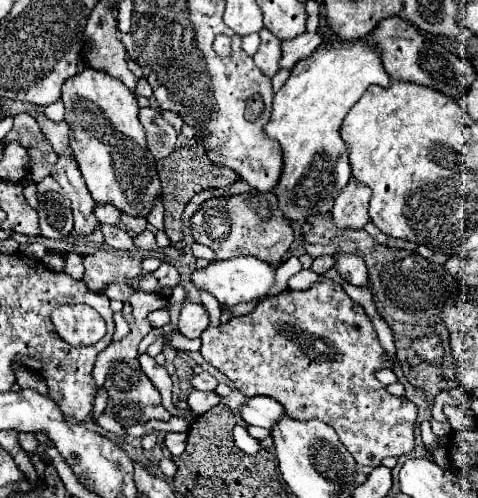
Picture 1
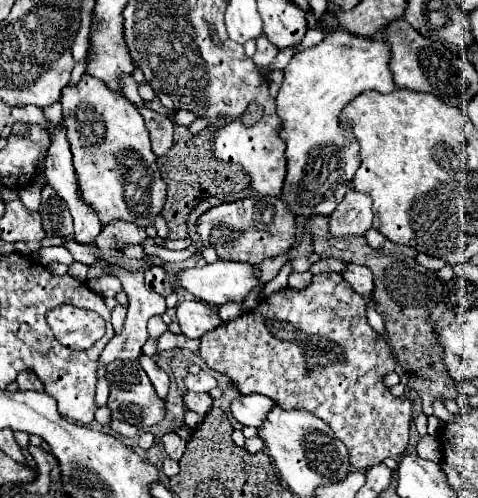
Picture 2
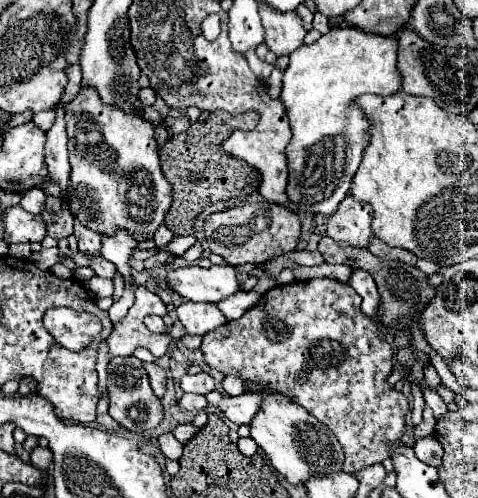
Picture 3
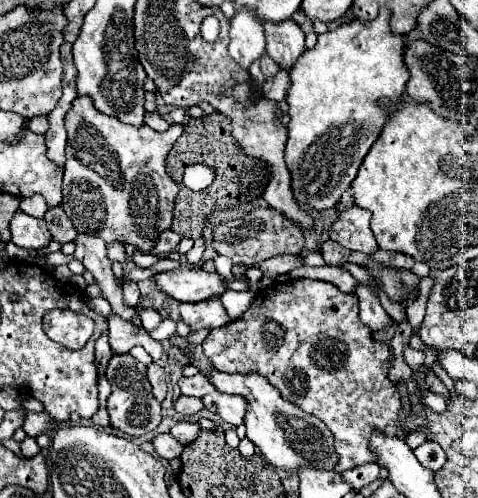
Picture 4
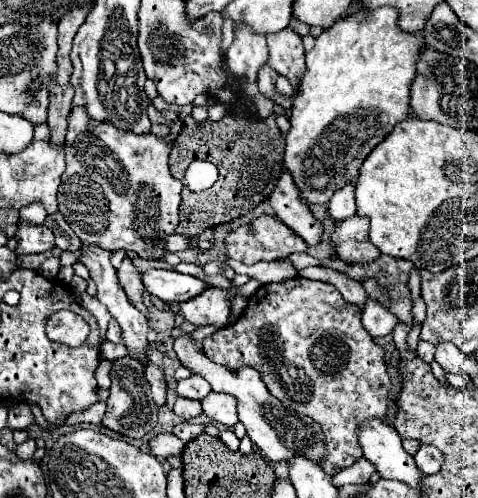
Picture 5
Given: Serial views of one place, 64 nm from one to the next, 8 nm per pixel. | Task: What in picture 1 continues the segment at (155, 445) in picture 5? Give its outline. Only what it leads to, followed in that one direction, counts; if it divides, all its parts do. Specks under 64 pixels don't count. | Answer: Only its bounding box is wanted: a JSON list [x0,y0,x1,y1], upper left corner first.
[164,432,186,456]

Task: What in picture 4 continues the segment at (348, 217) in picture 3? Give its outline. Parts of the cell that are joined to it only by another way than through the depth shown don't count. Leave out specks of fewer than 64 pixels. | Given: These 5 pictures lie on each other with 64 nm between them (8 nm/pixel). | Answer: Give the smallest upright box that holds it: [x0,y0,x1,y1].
[330,206,378,254]

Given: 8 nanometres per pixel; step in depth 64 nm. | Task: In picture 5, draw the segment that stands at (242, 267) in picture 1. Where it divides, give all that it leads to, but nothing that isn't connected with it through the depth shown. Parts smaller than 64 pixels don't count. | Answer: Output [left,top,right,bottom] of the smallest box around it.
[140,270,208,302]

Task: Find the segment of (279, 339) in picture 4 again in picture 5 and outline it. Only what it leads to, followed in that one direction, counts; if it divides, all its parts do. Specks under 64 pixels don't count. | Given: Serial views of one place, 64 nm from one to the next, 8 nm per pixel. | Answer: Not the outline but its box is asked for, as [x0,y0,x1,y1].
[202,278,396,474]

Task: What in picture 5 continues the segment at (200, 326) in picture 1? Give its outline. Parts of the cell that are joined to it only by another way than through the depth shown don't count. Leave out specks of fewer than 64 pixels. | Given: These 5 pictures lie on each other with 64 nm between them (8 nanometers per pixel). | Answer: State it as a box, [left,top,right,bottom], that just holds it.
[180,278,261,326]

